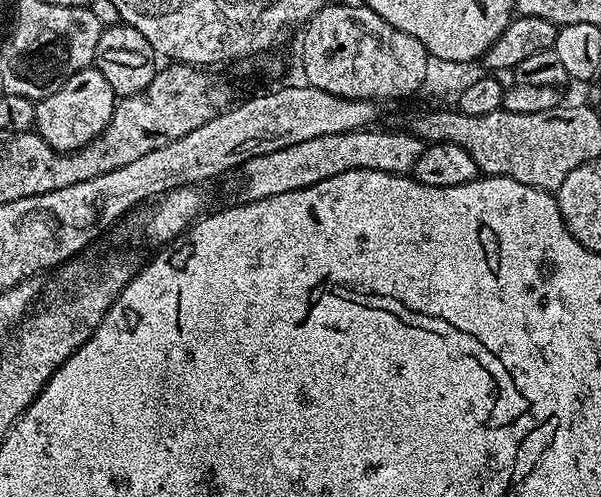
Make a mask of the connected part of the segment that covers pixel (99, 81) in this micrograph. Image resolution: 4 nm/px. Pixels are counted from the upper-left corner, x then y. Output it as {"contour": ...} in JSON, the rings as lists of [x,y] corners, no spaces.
{"contour":[[[89,67],[70,75],[54,95],[43,97],[36,102],[36,128],[50,147],[54,147],[60,153],[73,153],[76,149],[81,149],[89,145],[110,123],[112,113],[116,110],[118,98],[116,92],[106,83],[106,78],[102,76],[102,71],[94,67]]]}

